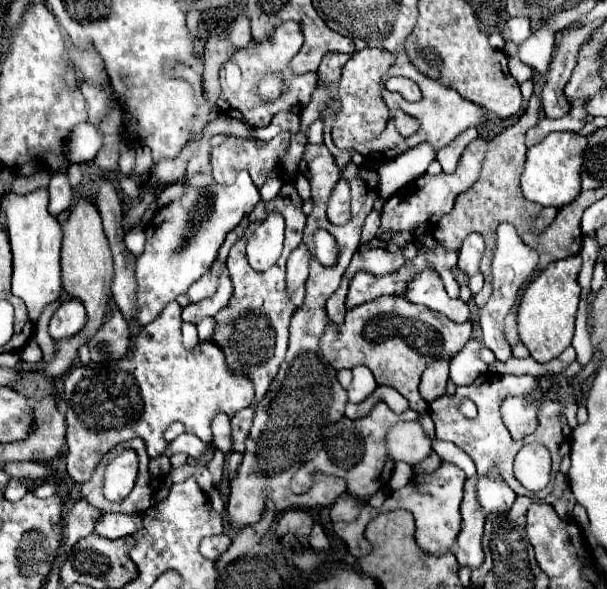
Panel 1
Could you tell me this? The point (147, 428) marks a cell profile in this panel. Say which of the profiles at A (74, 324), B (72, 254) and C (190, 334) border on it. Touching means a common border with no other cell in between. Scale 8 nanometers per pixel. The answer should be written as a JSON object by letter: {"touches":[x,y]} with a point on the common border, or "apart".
{"A":"apart","B":{"touches":[67,371]},"C":{"touches":[182,342]}}

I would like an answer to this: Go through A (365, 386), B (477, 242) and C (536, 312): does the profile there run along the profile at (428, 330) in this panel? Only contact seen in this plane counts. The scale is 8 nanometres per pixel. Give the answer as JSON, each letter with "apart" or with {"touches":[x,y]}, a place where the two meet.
{"A":{"touches":[369,370]},"B":"apart","C":"apart"}

